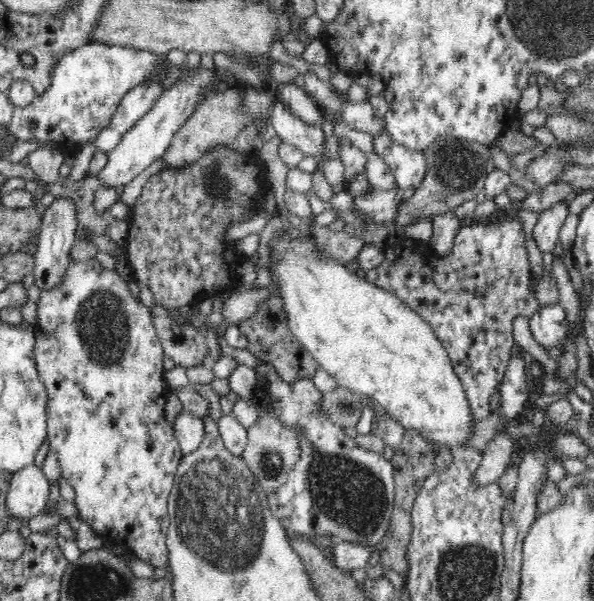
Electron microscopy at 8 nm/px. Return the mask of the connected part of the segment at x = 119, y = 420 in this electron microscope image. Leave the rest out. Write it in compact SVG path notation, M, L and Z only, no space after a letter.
M96 258L71 259L64 280L59 287L51 291L41 291L40 299L37 303L37 330L35 333L34 358L37 360L36 369L38 375L45 383L48 394L46 406L47 430L46 438L50 447L55 449L55 454L62 476L75 492L74 503L78 510L80 519L91 526L99 534L105 534L111 538L112 545L133 552L137 559L141 559L155 568L166 566L167 547L166 534L168 533L169 514L167 514L167 496L174 486L173 476L179 462L181 462L182 452L174 435L173 423L165 420L165 402L170 394L168 384L164 379L163 358L164 351L155 327L153 326L151 315L143 303L137 302L125 280L116 271L109 271Z

